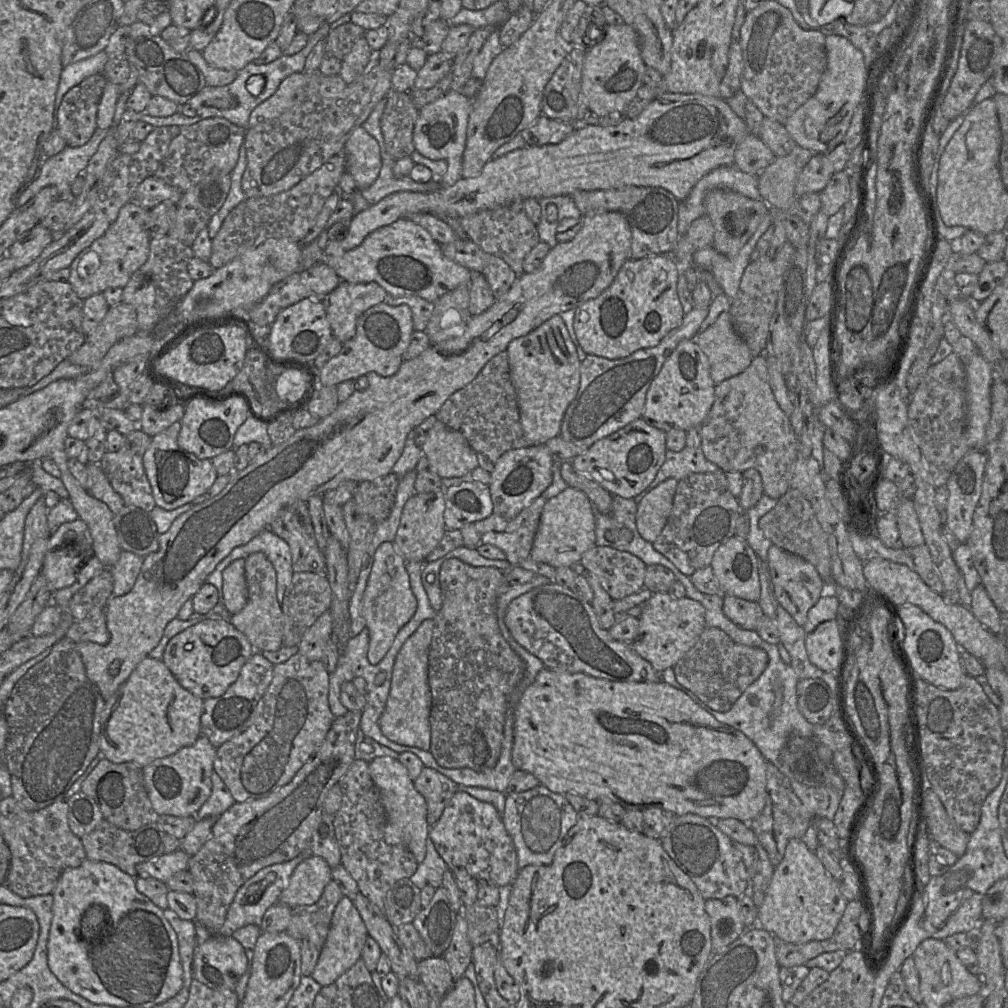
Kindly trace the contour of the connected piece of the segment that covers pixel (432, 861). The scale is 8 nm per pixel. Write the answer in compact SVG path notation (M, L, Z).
M428 837L426 840L426 857L410 877L411 881L421 890L426 886L437 889L442 887L442 878L446 870L448 870L447 864Z

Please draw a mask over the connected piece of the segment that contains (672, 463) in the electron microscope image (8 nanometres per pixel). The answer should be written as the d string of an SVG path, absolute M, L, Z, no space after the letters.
M684 447L679 452L666 452L665 462L658 470L651 484L634 501L640 501L663 481L673 478L678 481L694 473L719 473L721 469L708 461L701 448Z

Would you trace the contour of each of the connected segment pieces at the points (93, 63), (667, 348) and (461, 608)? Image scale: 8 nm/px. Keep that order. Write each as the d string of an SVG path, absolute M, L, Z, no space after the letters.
M101 51L92 57L71 63L62 69L55 96L55 117L65 93L89 76L102 73L108 59L106 52Z
M694 308L684 316L681 325L670 331L655 347L640 349L627 357L613 360L587 355L580 365L578 393L564 413L558 436L575 445L590 447L641 418L646 393L652 381L677 345L683 340L692 339L698 333L701 323L708 315L708 309Z
M450 558L442 563L438 580L442 592L442 608L433 619L434 627L428 654L428 684L432 698L429 716L431 729L429 751L436 762L443 768L470 768L478 772L485 772L494 768L499 760L504 739L505 723L520 697L521 681L525 673L525 664L502 634L497 617L497 599L500 594L512 586L508 586L506 583L506 572L494 567L473 567L456 558Z

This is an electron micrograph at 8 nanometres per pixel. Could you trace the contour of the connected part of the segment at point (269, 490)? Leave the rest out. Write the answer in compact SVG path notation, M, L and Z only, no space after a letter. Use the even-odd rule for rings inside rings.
M611 211L584 216L582 221L582 228L573 239L567 242L558 243L555 247L550 249L549 253L543 259L540 267L535 272L523 273L522 275L518 276L510 289L501 298L495 300L490 308L477 316L470 316L469 321L466 323L465 331L461 336L448 339L436 344L430 344L430 346L418 357L408 361L403 361L400 368L393 376L382 377L374 372L368 373L366 375L368 378L368 387L364 390L354 391L346 401L339 403L335 411L329 416L325 417L322 420L319 420L314 426L297 430L287 441L283 442L282 444L268 448L266 453L250 461L249 465L242 471L234 471L234 469L232 468L231 472L229 473L231 475L230 482L218 495L194 506L189 511L177 517L173 521L170 528L165 533L159 535L158 548L144 557L141 570L133 587L123 595L112 595L110 597L106 606L106 624L110 634L109 641L105 644L100 644L93 641L82 641L77 644L78 651L81 655L85 667L86 675L89 680L98 688L103 698L105 700L110 698L128 679L135 667L145 657L147 657L150 651L159 643L167 624L177 616L180 608L184 605L184 603L187 600L191 599L192 596L199 591L201 586L206 582L208 575L215 569L220 561L222 561L227 555L230 554L230 552L234 548L248 543L260 532L268 529L280 510L288 505L293 504L296 501L306 501L311 496L323 495L327 491L336 489L341 483L346 481L355 481L357 483L364 481L373 481L377 478L384 477L391 473L394 464L402 454L409 432L419 426L426 418L435 415L450 395L462 389L471 381L473 381L481 371L481 369L484 367L484 365L492 357L502 351L506 351L508 344L512 340L528 334L554 315L559 315L560 313L566 312L567 310L577 309L586 301L598 297L604 290L606 290L616 278L623 264L630 258L631 242L631 228L626 217L622 213Z

